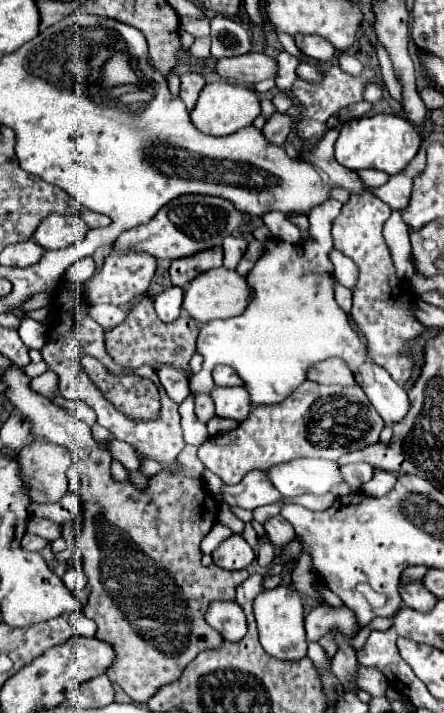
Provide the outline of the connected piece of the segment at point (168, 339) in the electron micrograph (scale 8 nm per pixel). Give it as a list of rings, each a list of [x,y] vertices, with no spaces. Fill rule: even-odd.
[[[142,297],[134,305],[134,309],[128,313],[126,321],[106,333],[106,351],[114,359],[114,363],[122,367],[132,367],[132,369],[140,365],[150,365],[152,369],[156,369],[162,363],[188,367],[188,361],[196,351],[196,335],[198,335],[198,325],[194,319],[190,319],[188,315],[182,315],[172,323],[164,323],[158,319],[152,299]]]

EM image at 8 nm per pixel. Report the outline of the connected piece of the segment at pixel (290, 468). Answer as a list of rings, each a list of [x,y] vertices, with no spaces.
[[[296,459],[282,463],[280,467],[272,467],[268,477],[286,497],[304,493],[326,495],[332,491],[332,487],[344,483],[340,469],[340,463],[330,459]]]

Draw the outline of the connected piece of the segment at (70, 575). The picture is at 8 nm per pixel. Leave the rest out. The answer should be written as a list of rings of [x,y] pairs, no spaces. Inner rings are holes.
[[[68,569],[66,575],[62,577],[62,581],[66,583],[66,587],[70,591],[80,591],[86,587],[86,575],[80,569]]]

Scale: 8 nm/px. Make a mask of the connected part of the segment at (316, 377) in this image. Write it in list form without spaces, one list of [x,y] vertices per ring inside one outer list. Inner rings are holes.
[[[336,357],[318,363],[308,373],[308,379],[322,383],[322,385],[342,385],[342,387],[350,387],[350,385],[356,383],[348,365],[342,359],[336,359]]]

